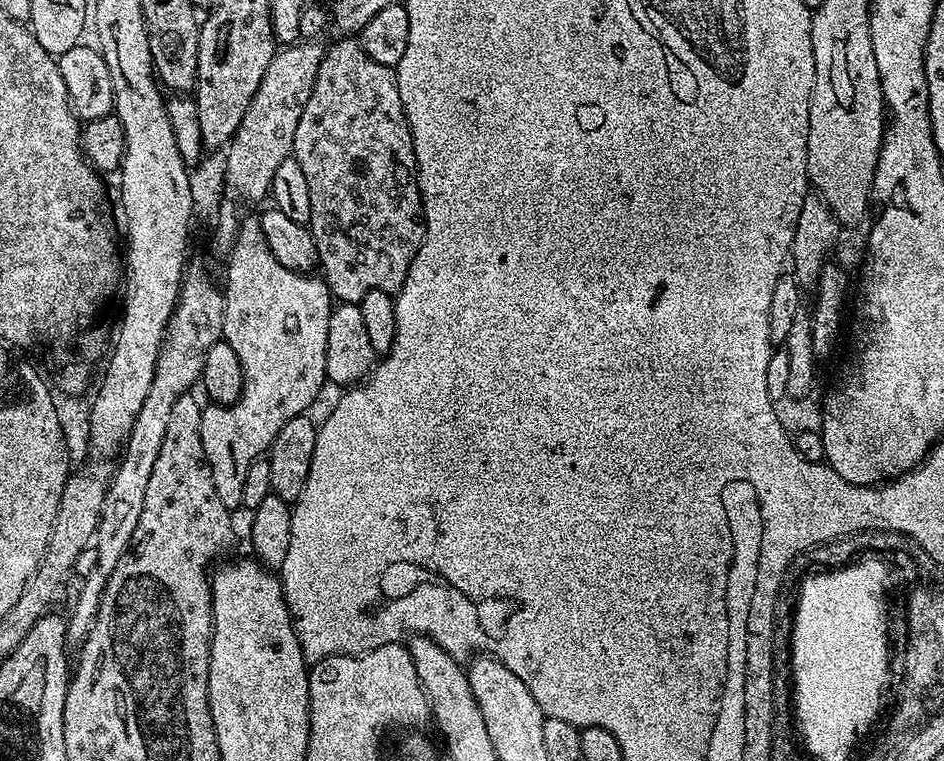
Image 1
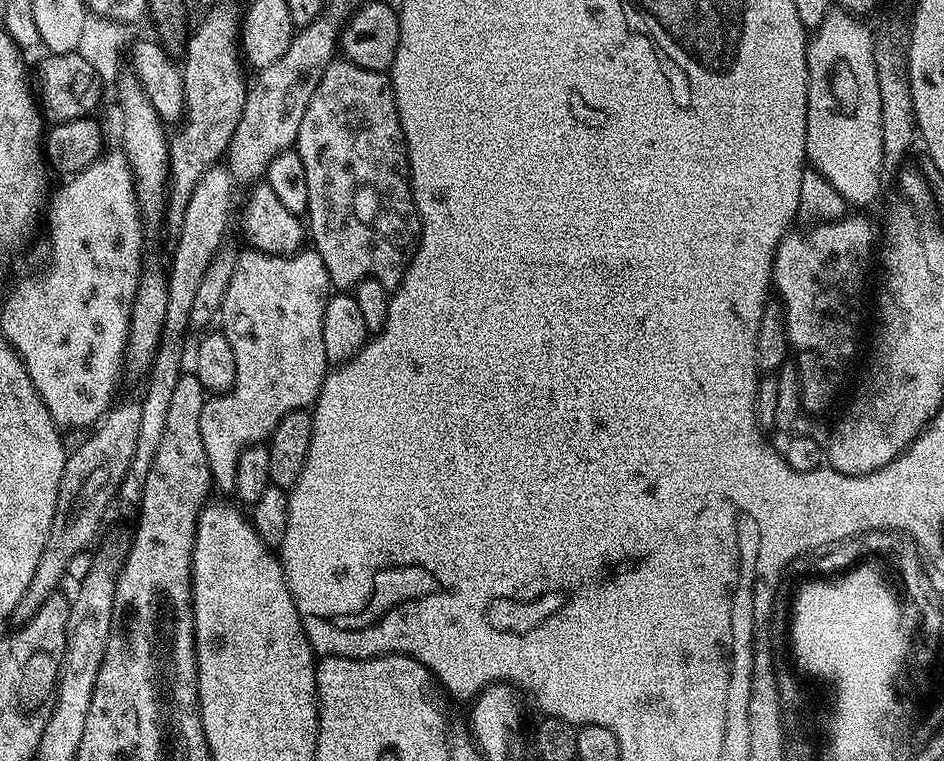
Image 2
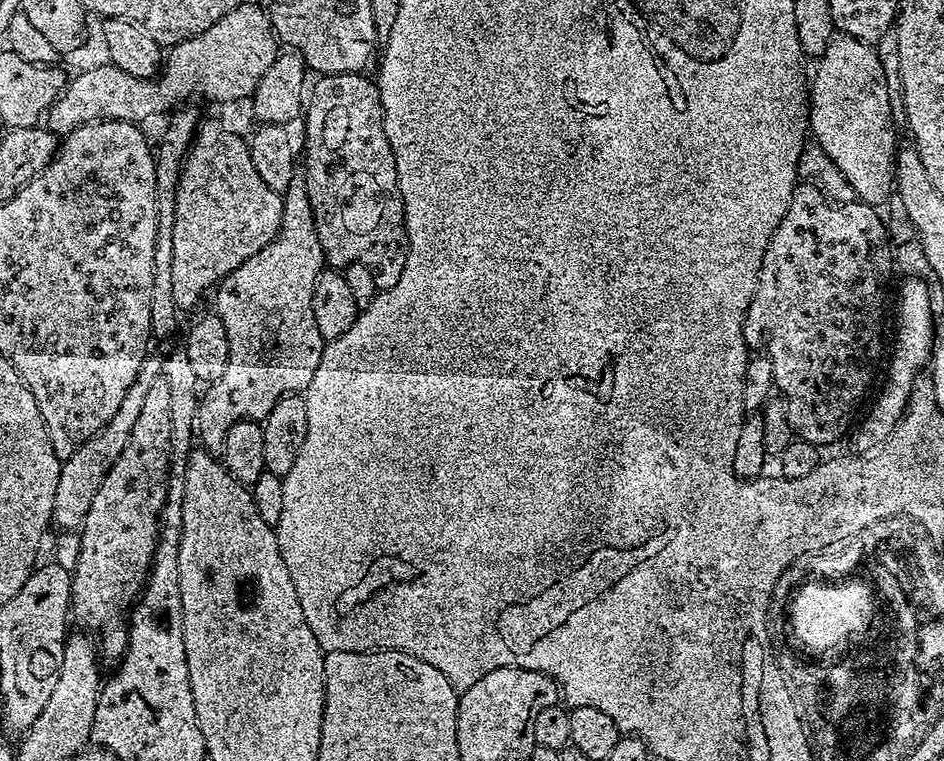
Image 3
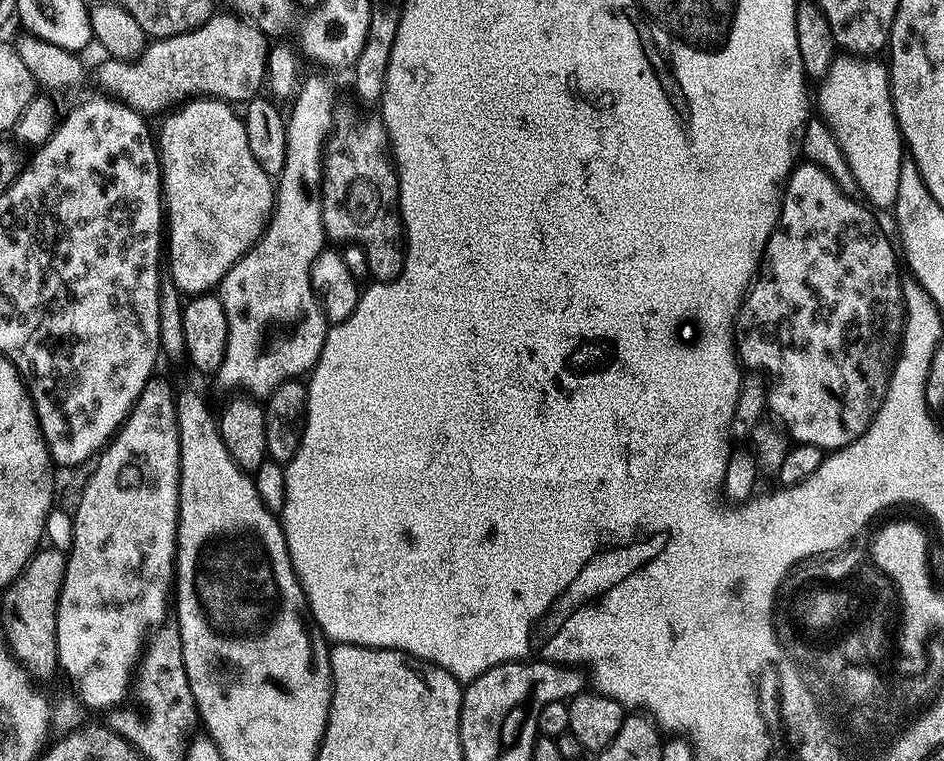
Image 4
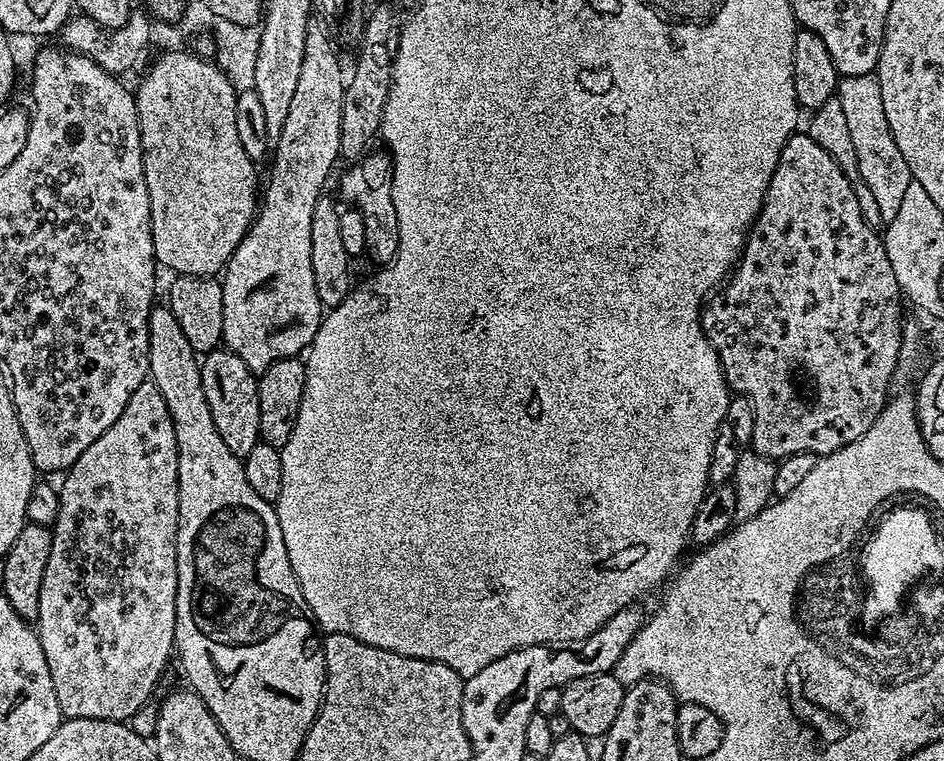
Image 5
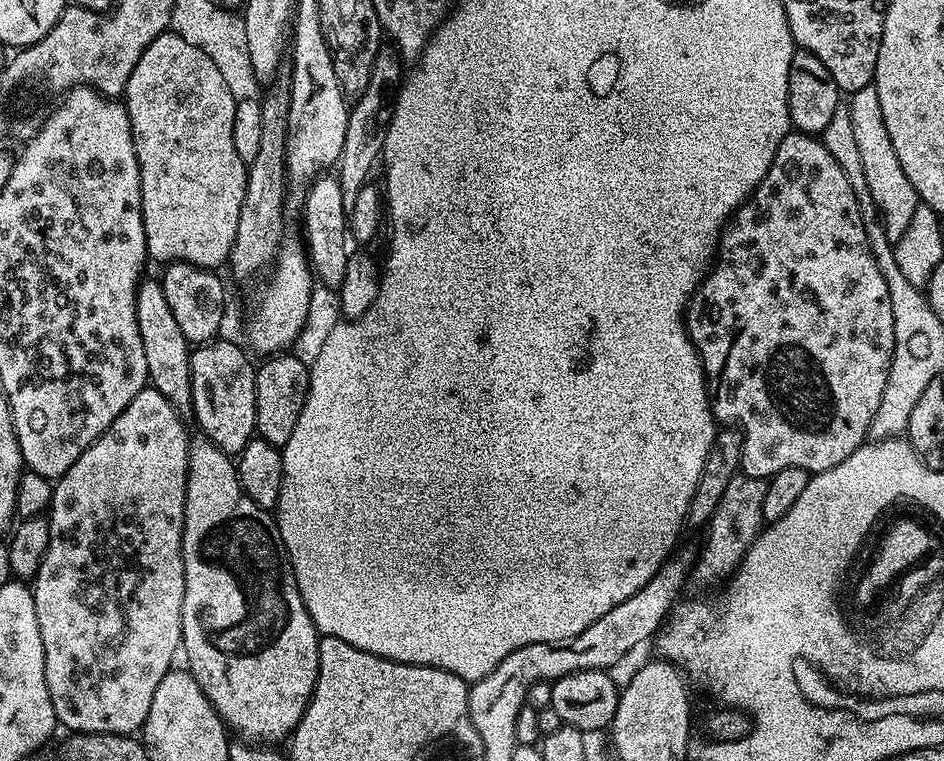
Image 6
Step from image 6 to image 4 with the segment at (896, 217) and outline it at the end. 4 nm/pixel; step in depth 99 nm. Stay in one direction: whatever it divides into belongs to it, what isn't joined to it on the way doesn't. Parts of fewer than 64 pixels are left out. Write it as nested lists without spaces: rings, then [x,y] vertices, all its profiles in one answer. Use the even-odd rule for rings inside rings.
[[[876,58],[844,59],[848,60],[833,60],[832,68],[819,85],[819,115],[832,127],[842,146],[846,160],[854,170],[854,178],[858,178],[861,197],[873,209],[892,210],[898,198],[899,174],[906,159],[906,145],[900,127],[896,125],[888,69]]]

